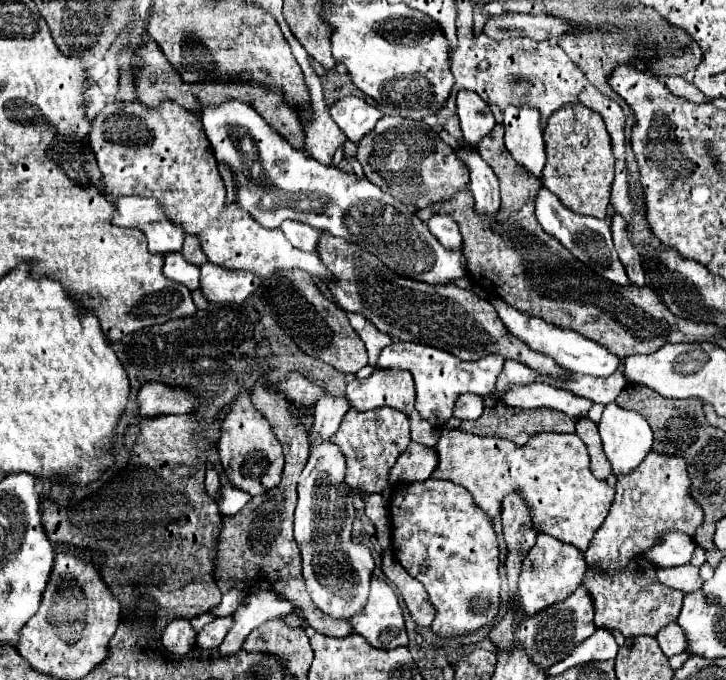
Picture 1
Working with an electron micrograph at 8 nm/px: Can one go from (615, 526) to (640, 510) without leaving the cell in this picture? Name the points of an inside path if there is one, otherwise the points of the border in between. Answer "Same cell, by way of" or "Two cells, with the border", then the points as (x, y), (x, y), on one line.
Same cell, by way of (626, 516)

